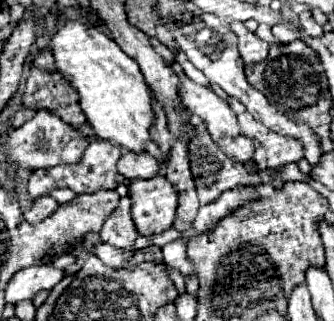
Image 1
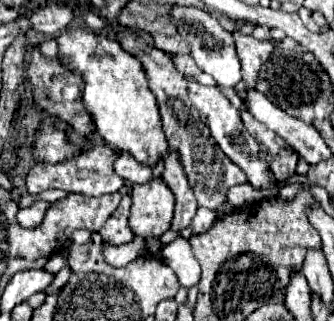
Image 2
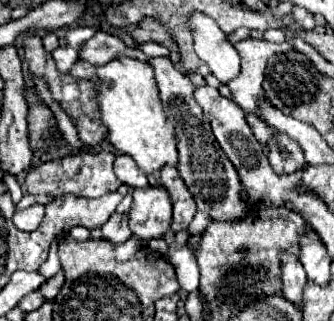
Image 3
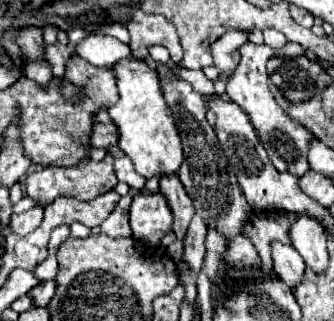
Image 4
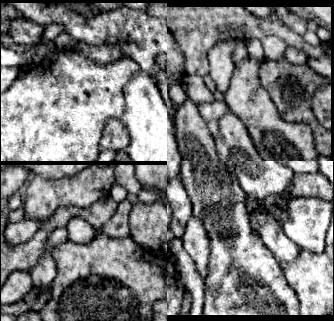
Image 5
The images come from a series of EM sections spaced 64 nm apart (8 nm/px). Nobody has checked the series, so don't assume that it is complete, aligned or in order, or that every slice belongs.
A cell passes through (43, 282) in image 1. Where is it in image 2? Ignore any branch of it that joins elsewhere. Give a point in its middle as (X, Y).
(24, 284)

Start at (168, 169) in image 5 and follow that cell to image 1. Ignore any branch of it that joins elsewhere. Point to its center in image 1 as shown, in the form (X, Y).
(119, 105)

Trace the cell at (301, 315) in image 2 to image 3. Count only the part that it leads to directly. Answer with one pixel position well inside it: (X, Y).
(294, 276)

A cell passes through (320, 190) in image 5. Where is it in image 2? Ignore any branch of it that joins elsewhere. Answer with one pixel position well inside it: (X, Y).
(333, 175)

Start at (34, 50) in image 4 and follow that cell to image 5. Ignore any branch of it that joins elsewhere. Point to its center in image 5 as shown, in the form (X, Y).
(25, 33)

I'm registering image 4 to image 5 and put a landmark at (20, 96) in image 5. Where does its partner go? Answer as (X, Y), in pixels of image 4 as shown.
(20, 93)

